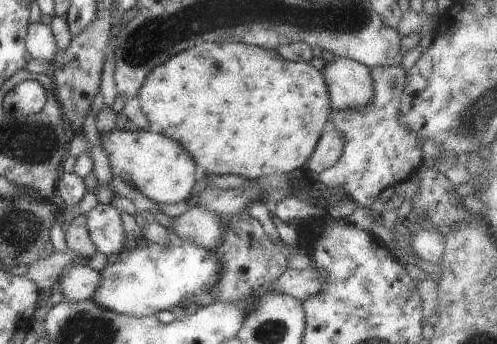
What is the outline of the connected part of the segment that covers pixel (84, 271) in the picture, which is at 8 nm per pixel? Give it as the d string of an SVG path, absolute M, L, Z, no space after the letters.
M74 264L66 267L57 287L62 295L59 300L82 302L92 299L101 282L101 273L86 264Z

